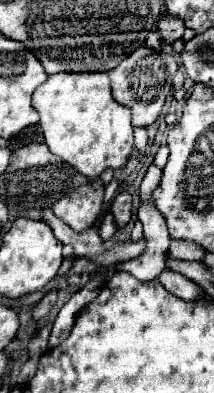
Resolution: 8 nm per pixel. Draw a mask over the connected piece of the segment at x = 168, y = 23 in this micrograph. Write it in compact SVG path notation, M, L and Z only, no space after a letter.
M162 17L160 23L158 23L158 31L160 31L160 37L164 43L172 45L174 41L182 39L184 35L184 23L180 19L172 19L172 17Z

